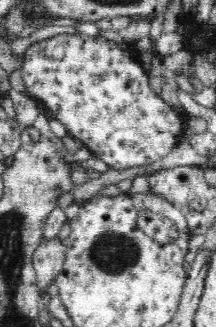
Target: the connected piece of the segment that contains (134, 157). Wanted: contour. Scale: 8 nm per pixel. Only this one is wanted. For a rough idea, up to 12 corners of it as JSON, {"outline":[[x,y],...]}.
{"outline":[[58,34],[26,89],[109,168],[160,161],[187,127],[133,43]]}

